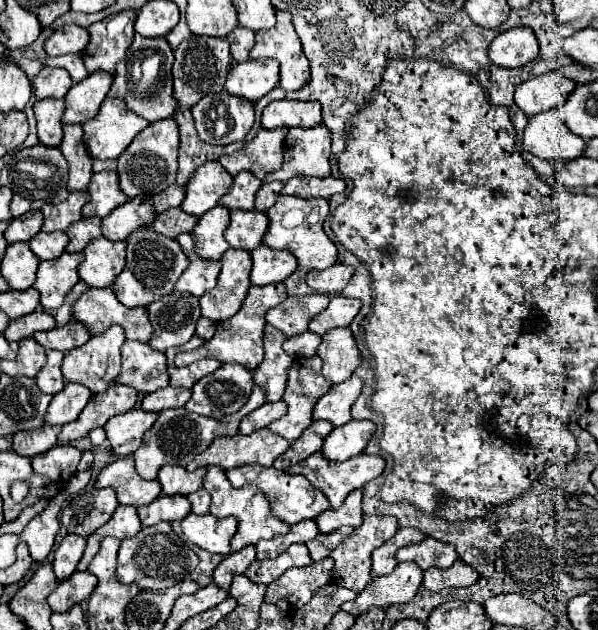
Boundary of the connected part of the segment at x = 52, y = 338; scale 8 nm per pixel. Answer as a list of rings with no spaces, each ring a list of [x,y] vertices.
[[[70,321],[64,327],[54,327],[50,331],[36,331],[32,335],[38,345],[44,349],[58,349],[58,351],[70,351],[74,347],[84,345],[90,339],[88,329],[84,329],[82,323]]]

